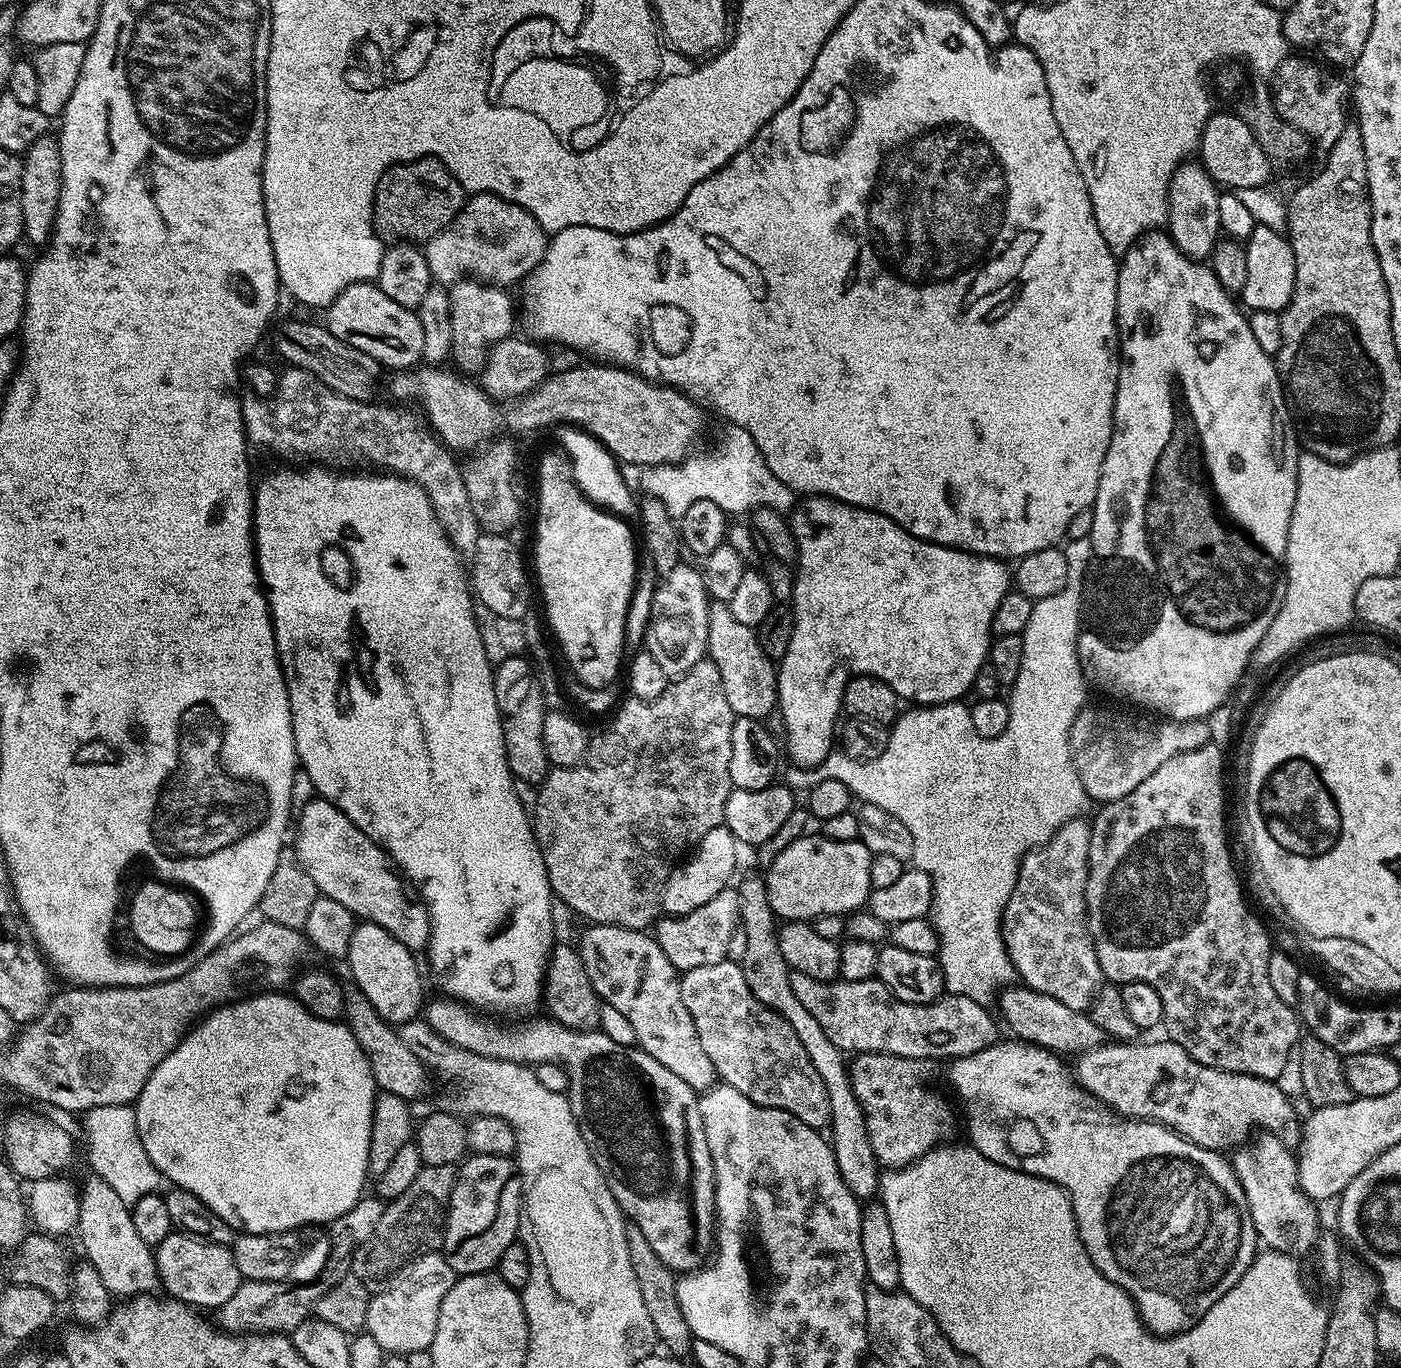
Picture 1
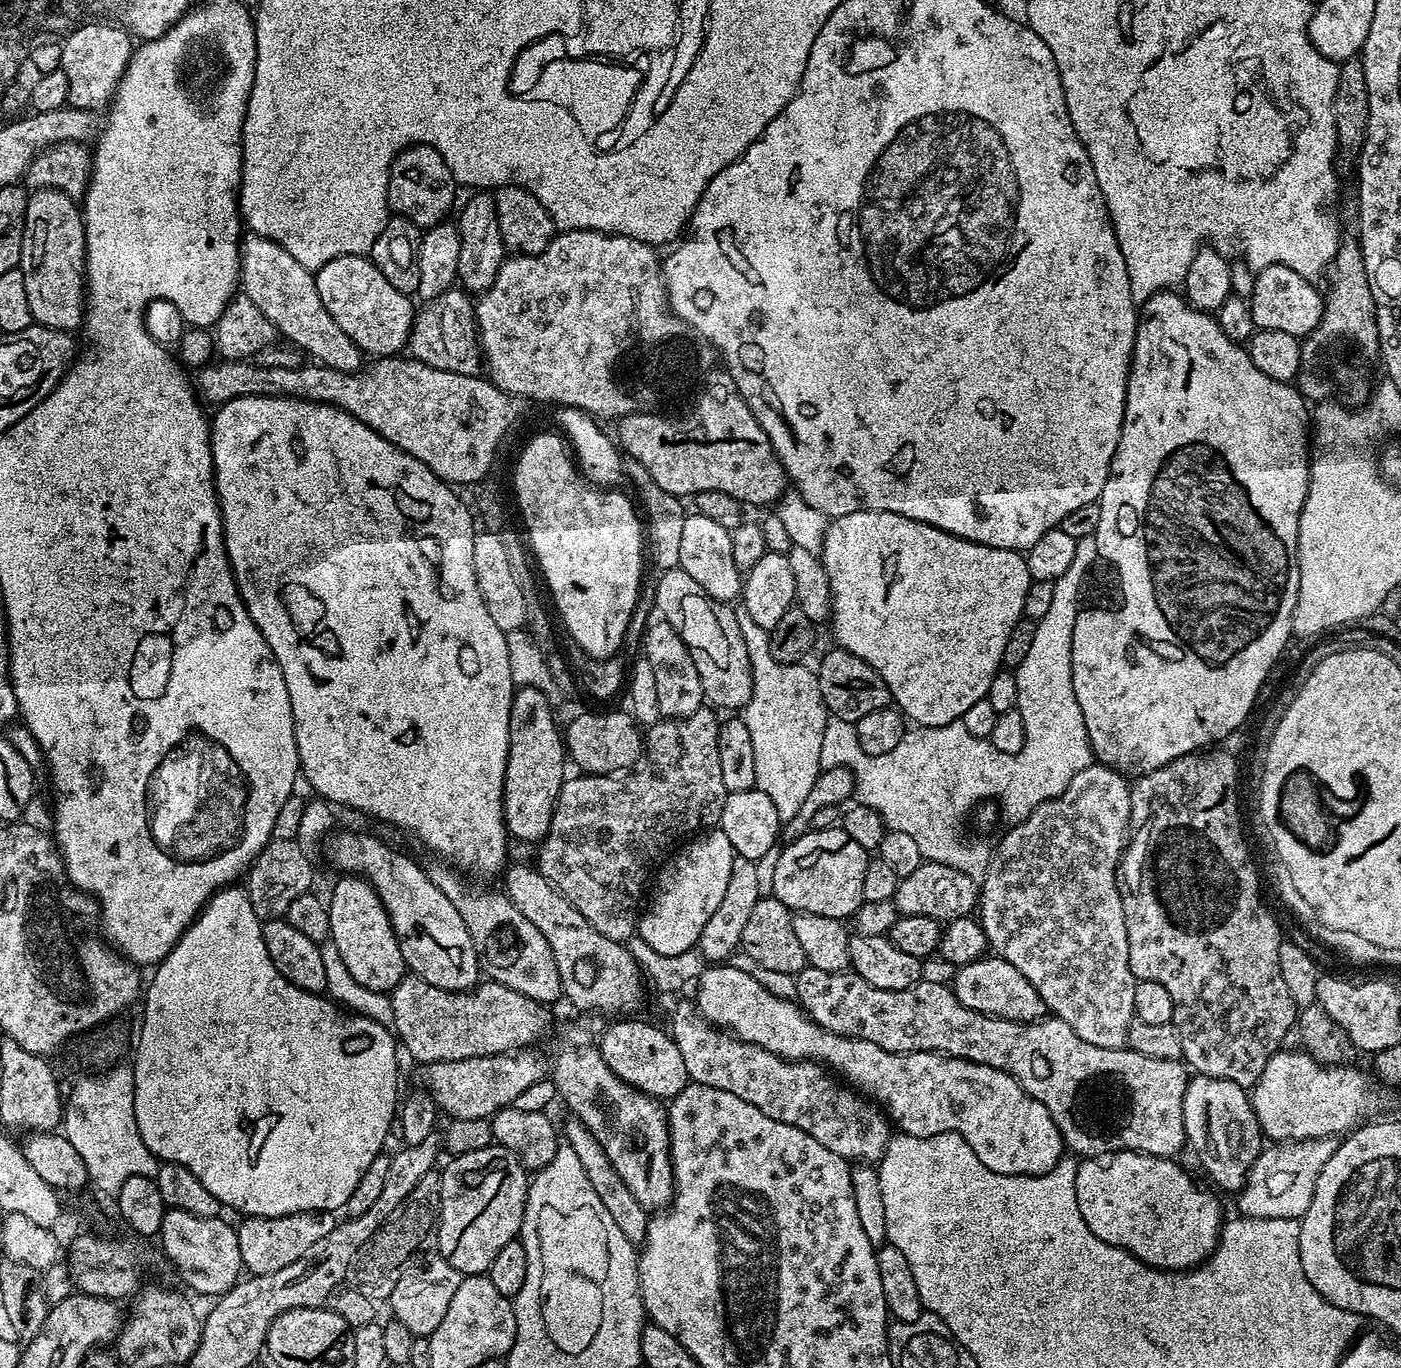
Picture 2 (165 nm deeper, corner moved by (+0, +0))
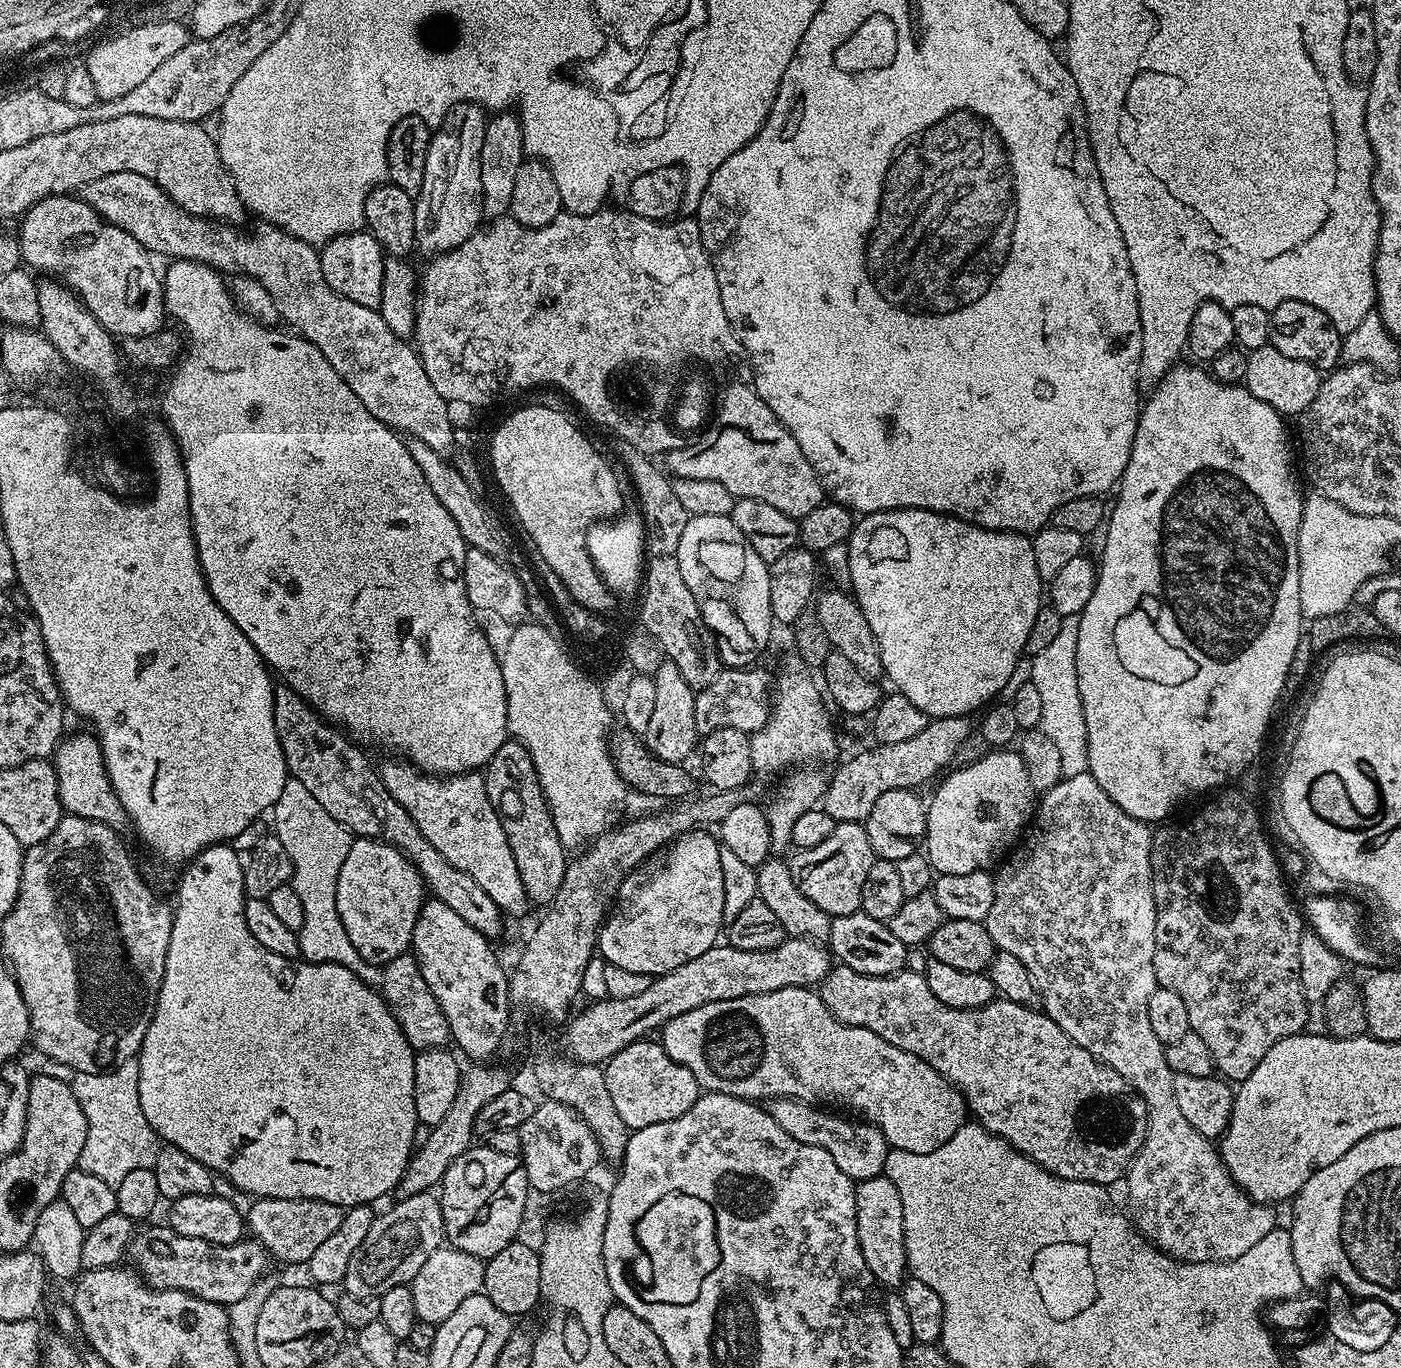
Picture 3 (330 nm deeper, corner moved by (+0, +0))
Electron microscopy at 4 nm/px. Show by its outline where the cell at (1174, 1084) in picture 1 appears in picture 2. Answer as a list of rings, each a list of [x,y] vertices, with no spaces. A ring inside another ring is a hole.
[[[806,966],[795,975],[797,984],[797,1001],[805,1013],[817,1024],[822,1026],[826,1032],[833,1032],[839,1036],[849,1036],[855,1040],[865,1040],[874,1042],[874,1046],[882,1046],[882,1050],[887,1052],[942,1052],[945,1056],[957,1056],[970,1062],[978,1062],[986,1066],[994,1066],[994,1070],[1009,1072],[1027,1092],[1038,1102],[1050,1110],[1054,1122],[1058,1126],[1060,1135],[1064,1138],[1067,1151],[1080,1158],[1104,1158],[1113,1152],[1145,1152],[1151,1156],[1167,1156],[1169,1158],[1179,1157],[1180,1151],[1185,1151],[1186,1137],[1184,1134],[1184,1095],[1188,1089],[1190,1072],[1180,1060],[1167,1060],[1166,1058],[1146,1058],[1146,1054],[1138,1054],[1127,1046],[1122,1048],[1107,1048],[1106,1046],[1094,1046],[1094,1042],[1086,1042],[1074,1034],[1074,1030],[1066,1022],[1055,1018],[1045,1018],[1036,1020],[1033,1024],[1023,1024],[1022,1022],[1010,1022],[1002,1018],[994,1018],[982,1014],[978,1010],[970,1010],[958,1002],[958,998],[953,994],[948,984],[938,982],[926,982],[921,979],[920,983],[913,988],[906,990],[878,990],[878,986],[870,986],[854,971],[827,972],[818,970],[811,966]]]

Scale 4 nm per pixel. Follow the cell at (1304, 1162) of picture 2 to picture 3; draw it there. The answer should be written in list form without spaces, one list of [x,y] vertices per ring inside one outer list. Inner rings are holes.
[[[1091,772],[1064,776],[1049,792],[1039,797],[1030,831],[1011,849],[1007,859],[995,869],[994,906],[990,906],[990,914],[982,923],[988,929],[992,943],[999,951],[1014,954],[1014,958],[1018,958],[1018,962],[1026,966],[1026,970],[1036,983],[1037,992],[1040,993],[1040,1004],[1044,1015],[1051,1018],[1071,1040],[1078,1042],[1078,1046],[1094,1054],[1096,1060],[1101,1060],[1106,1066],[1122,1074],[1122,1078],[1130,1082],[1130,1086],[1136,1089],[1136,1093],[1145,1102],[1148,1117],[1144,1141],[1126,1173],[1128,1200],[1132,1203],[1130,1216],[1134,1221],[1136,1231],[1149,1244],[1159,1248],[1166,1255],[1174,1257],[1175,1260],[1193,1264],[1207,1260],[1233,1260],[1242,1258],[1242,1254],[1246,1254],[1250,1246],[1258,1246],[1258,1242],[1262,1242],[1262,1238],[1266,1238],[1266,1234],[1270,1234],[1272,1229],[1277,1227],[1278,1220],[1271,1212],[1273,1209],[1269,1205],[1257,1204],[1232,1181],[1232,1176],[1222,1162],[1217,1145],[1209,1137],[1198,1134],[1198,1130],[1194,1130],[1194,1126],[1186,1122],[1174,1098],[1172,1082],[1174,1073],[1164,1057],[1165,1045],[1158,1042],[1153,1028],[1150,1027],[1150,1017],[1146,1014],[1146,1002],[1150,1002],[1150,994],[1154,994],[1154,990],[1158,987],[1152,961],[1156,949],[1156,903],[1152,889],[1152,833],[1153,829],[1145,821],[1130,818],[1130,814],[1126,814],[1126,810],[1122,810],[1122,806],[1118,806],[1118,802],[1114,802],[1114,798],[1110,798],[1110,794],[1102,790],[1102,786],[1098,786]]]

